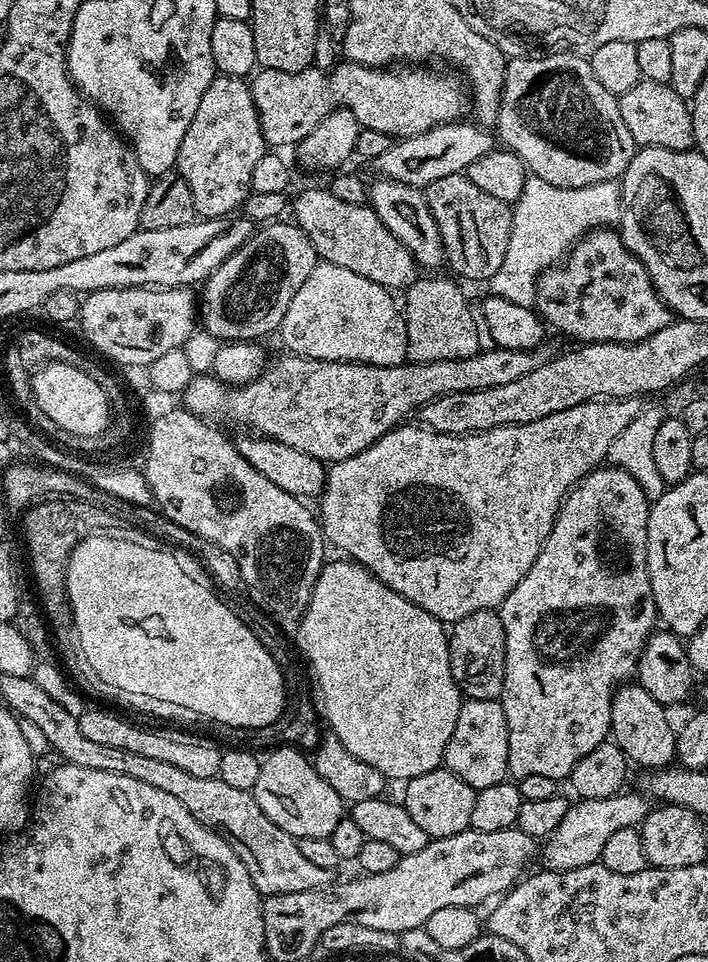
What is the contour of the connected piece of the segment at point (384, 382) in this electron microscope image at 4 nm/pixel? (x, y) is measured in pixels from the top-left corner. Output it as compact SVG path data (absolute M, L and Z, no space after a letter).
M495 346L481 350L470 358L443 360L442 362L426 362L413 364L405 362L389 368L359 363L340 363L338 361L312 360L284 354L281 360L267 365L256 379L246 383L229 386L212 374L196 374L182 393L183 407L193 412L200 419L209 422L224 420L228 424L241 424L244 430L251 430L258 436L269 436L271 440L282 442L294 450L302 450L302 454L310 454L325 462L345 460L362 450L366 450L378 438L386 435L391 428L397 427L409 419L408 416L421 406L429 404L434 398L445 396L451 392L469 392L470 390L486 390L490 386L506 386L506 382L530 374L530 370L538 370L546 361L551 360L554 352L548 346L531 348L530 350L506 350Z

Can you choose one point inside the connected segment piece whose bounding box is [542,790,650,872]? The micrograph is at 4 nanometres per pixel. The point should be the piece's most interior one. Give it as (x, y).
(577, 841)

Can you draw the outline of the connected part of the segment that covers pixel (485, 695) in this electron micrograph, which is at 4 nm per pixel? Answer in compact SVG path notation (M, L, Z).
M487 608L486 610L478 610L474 614L466 614L466 618L462 618L458 623L451 625L448 632L448 653L450 654L450 670L454 674L454 682L460 688L461 693L469 700L500 700L504 694L504 663L506 662L506 634L504 627L500 621L499 611Z

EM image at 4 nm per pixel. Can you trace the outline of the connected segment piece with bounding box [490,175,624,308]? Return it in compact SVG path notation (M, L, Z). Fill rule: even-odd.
M529 175L522 194L516 199L512 208L512 229L510 230L510 246L506 246L506 258L502 258L502 266L490 281L491 295L501 296L510 302L518 302L518 306L532 308L536 302L536 282L540 274L553 267L568 255L573 244L583 237L584 233L601 226L619 225L620 215L624 209L624 196L620 192L620 180L594 182L594 186L585 188L563 188L552 186L542 178Z

